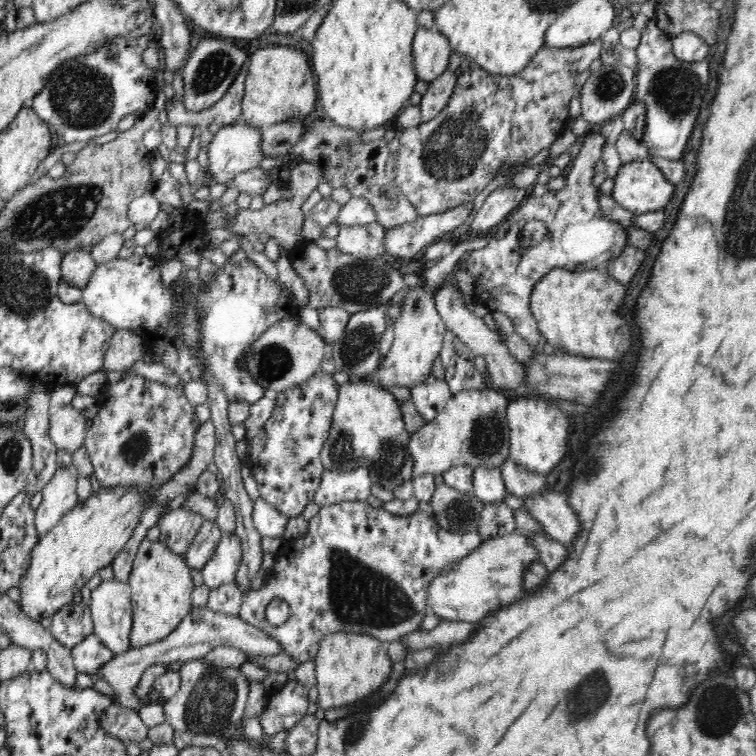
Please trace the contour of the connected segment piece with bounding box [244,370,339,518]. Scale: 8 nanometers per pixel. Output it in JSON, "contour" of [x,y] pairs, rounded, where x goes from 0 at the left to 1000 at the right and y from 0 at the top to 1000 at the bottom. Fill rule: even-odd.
{"contour":[[[418,491],[403,507],[384,512],[364,521],[364,538],[358,552],[348,561],[347,571],[336,581],[328,582],[331,595],[323,610],[336,630],[343,656],[354,663],[381,685],[399,680],[406,667],[414,661],[430,619],[425,612],[423,601],[429,594],[429,585],[434,583],[439,550],[447,529],[448,509],[439,495]]]}

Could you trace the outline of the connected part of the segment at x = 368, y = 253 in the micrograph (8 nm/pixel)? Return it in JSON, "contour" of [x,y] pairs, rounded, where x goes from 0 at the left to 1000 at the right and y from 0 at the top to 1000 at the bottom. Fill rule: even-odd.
{"contour":[[[499,295],[484,298],[450,298],[444,328],[468,341],[493,343],[508,336],[512,303]]]}

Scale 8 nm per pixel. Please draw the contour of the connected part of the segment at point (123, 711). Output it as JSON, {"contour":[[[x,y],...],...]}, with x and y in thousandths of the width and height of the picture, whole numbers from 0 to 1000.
{"contour":[[[151,930],[135,944],[131,956],[146,974],[167,983],[188,981],[197,964],[183,940]]]}

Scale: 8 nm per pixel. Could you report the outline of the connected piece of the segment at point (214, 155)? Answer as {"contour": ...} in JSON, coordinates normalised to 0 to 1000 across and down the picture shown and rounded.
{"contour":[[[312,161],[308,165],[291,168],[282,177],[282,184],[275,190],[275,229],[287,242],[304,242],[320,228],[341,224],[343,216],[349,210],[344,196],[345,171],[331,167],[324,161]]]}

